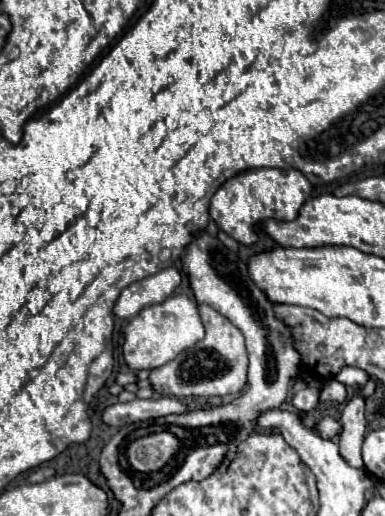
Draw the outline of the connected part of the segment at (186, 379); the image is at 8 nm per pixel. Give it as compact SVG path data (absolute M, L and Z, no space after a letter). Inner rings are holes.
M200 305L200 317L206 327L206 337L194 347L182 351L174 361L154 369L150 381L158 395L170 397L226 397L238 395L246 387L248 355L244 347L242 331L224 315L220 315L210 305ZM214 353L218 357L214 357Z

